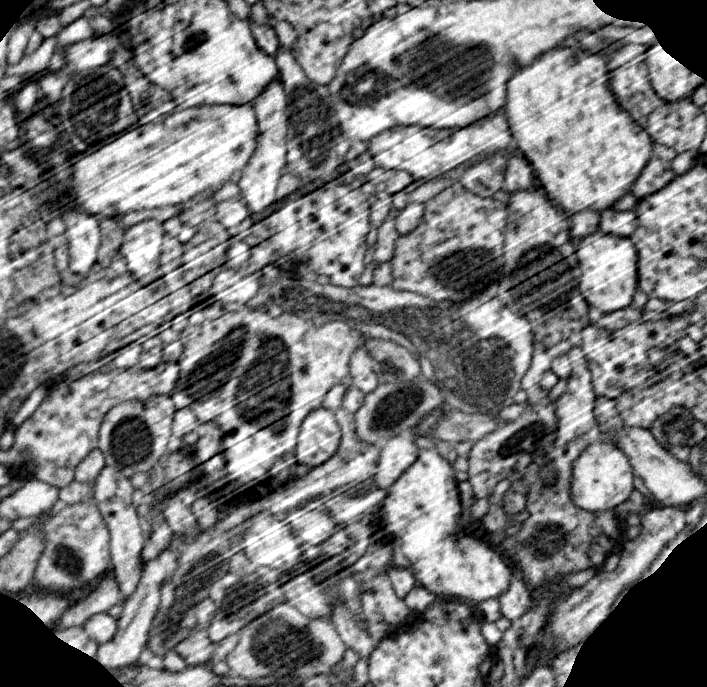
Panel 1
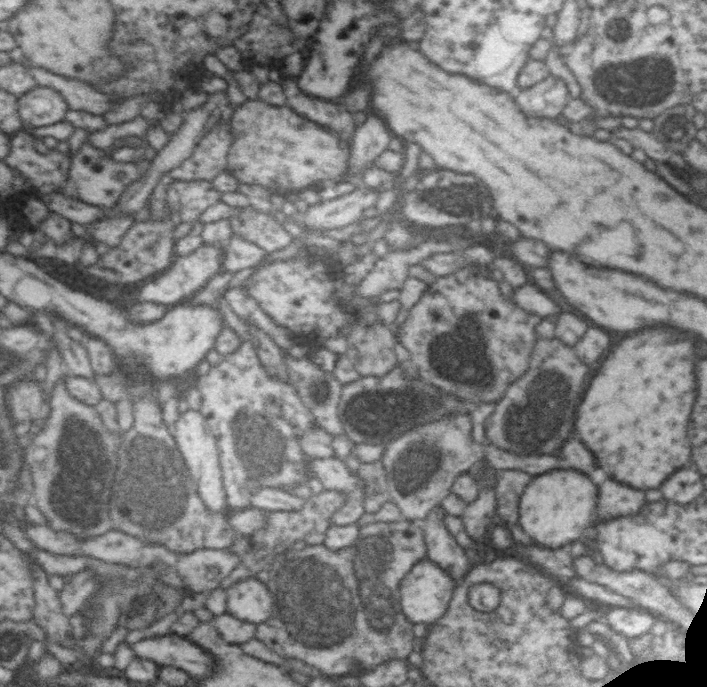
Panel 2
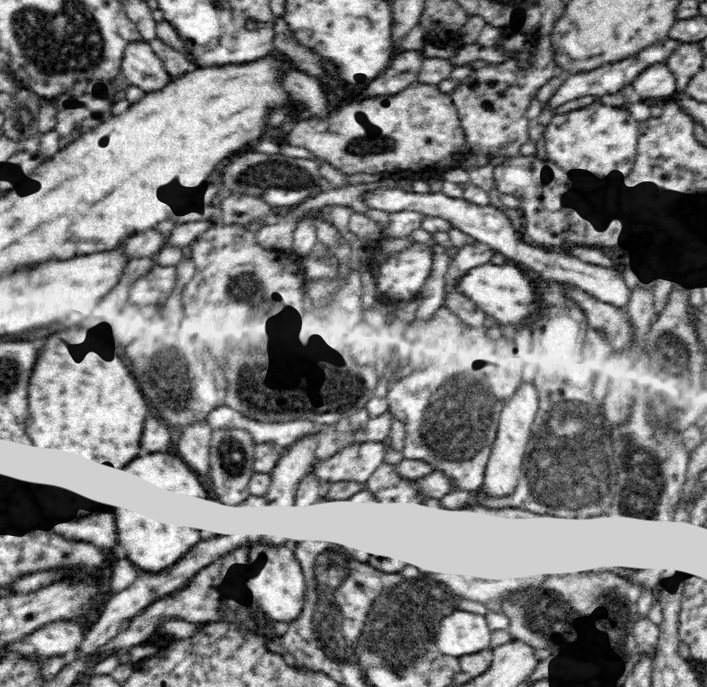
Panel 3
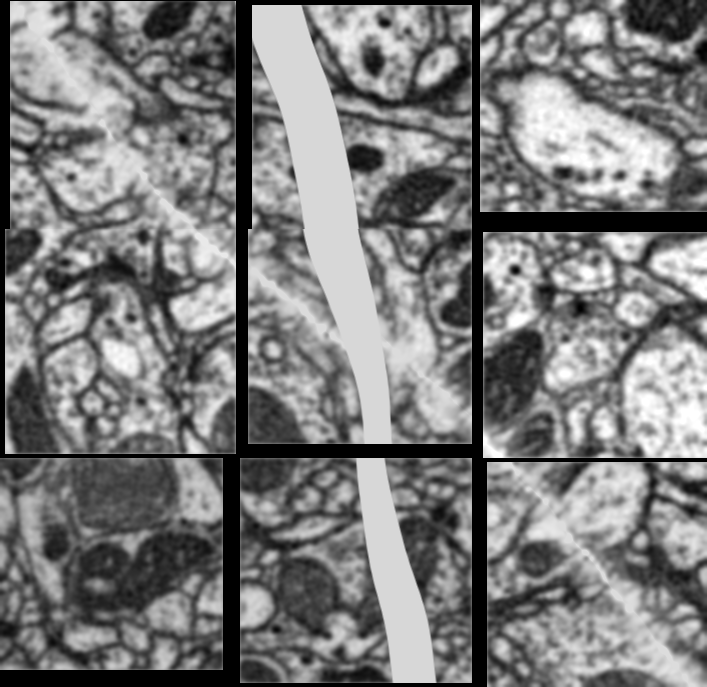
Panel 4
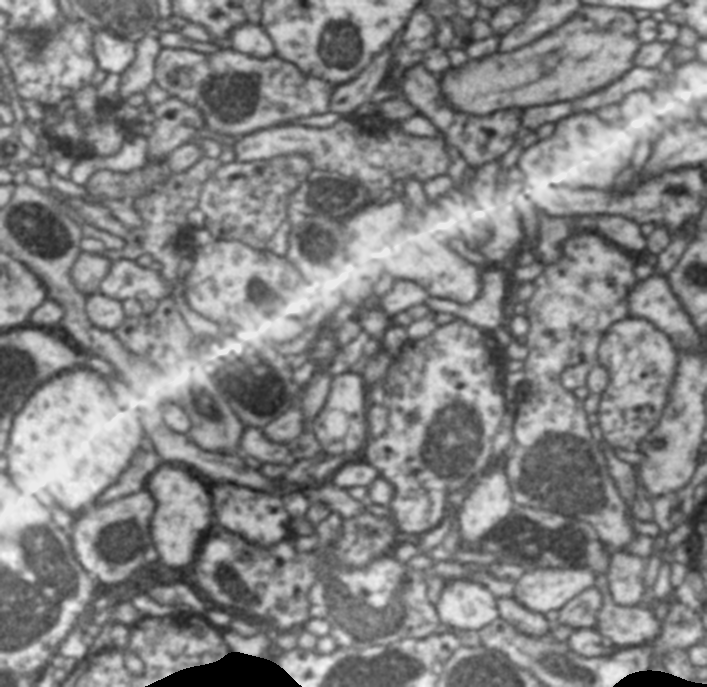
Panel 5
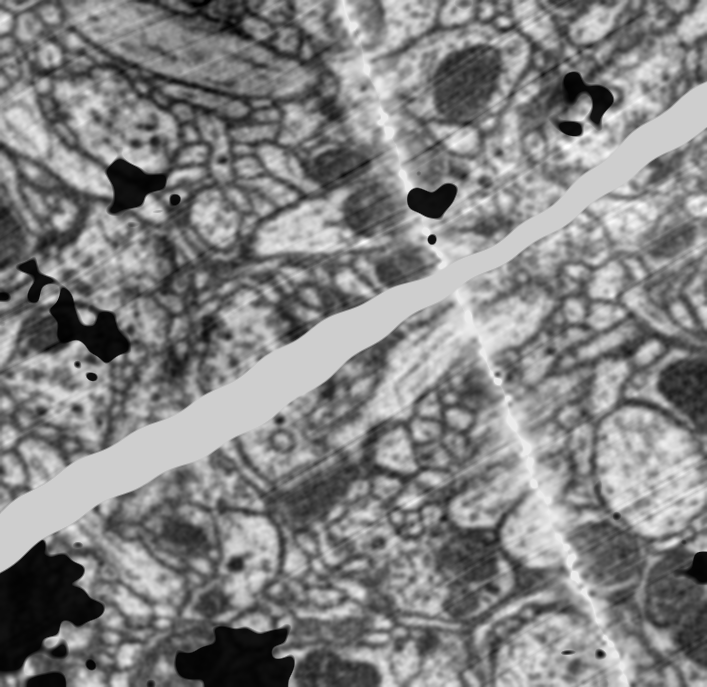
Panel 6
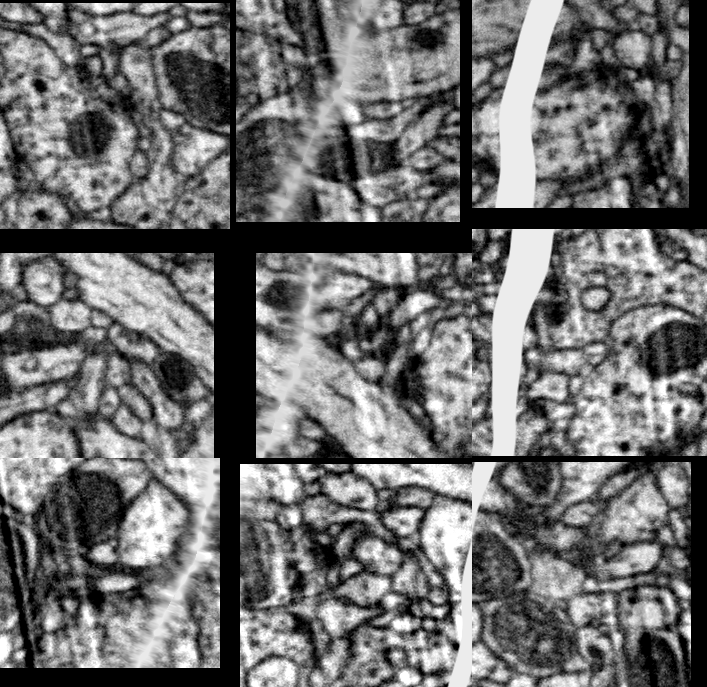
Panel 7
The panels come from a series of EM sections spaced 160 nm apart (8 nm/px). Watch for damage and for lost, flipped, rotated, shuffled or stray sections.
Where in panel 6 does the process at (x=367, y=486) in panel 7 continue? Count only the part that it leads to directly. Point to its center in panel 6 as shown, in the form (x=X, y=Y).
(x=454, y=574)

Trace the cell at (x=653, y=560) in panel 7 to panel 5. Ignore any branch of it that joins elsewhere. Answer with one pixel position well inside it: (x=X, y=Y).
(x=582, y=612)

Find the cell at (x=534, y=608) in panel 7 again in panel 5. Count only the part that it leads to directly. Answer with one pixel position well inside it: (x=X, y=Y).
(x=553, y=664)

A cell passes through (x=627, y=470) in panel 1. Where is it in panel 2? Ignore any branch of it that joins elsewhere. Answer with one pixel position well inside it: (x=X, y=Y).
(x=425, y=591)

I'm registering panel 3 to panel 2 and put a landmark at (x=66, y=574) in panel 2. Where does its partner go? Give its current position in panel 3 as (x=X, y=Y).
(x=644, y=598)

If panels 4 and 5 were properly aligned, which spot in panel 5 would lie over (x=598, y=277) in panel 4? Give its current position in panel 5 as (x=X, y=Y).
(x=135, y=295)

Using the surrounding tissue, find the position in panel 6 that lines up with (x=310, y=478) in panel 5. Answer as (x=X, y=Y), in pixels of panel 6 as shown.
(x=411, y=491)

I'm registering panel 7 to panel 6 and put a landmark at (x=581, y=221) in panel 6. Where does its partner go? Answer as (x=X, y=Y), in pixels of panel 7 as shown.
(x=106, y=210)

